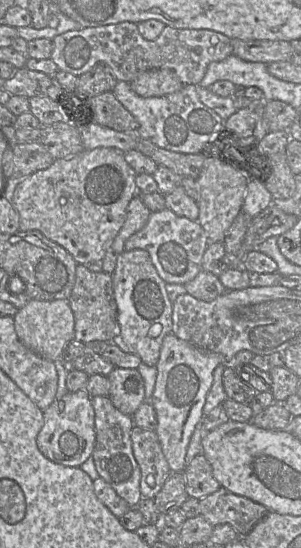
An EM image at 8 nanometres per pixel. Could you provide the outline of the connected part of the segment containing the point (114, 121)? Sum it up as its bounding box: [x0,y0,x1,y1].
[87,92,139,133]

